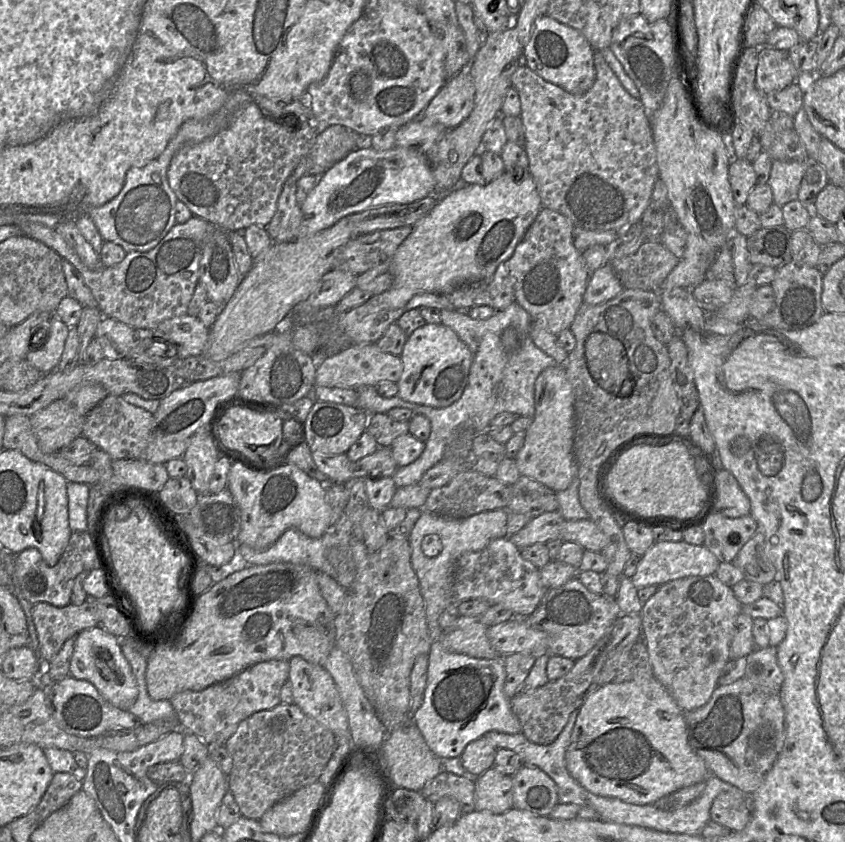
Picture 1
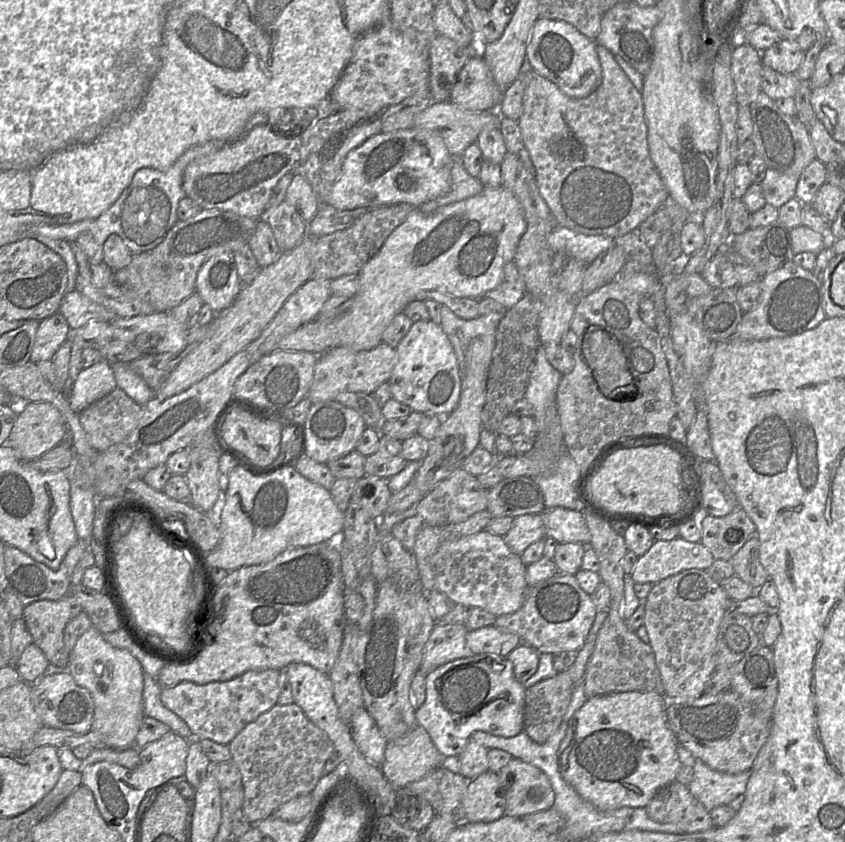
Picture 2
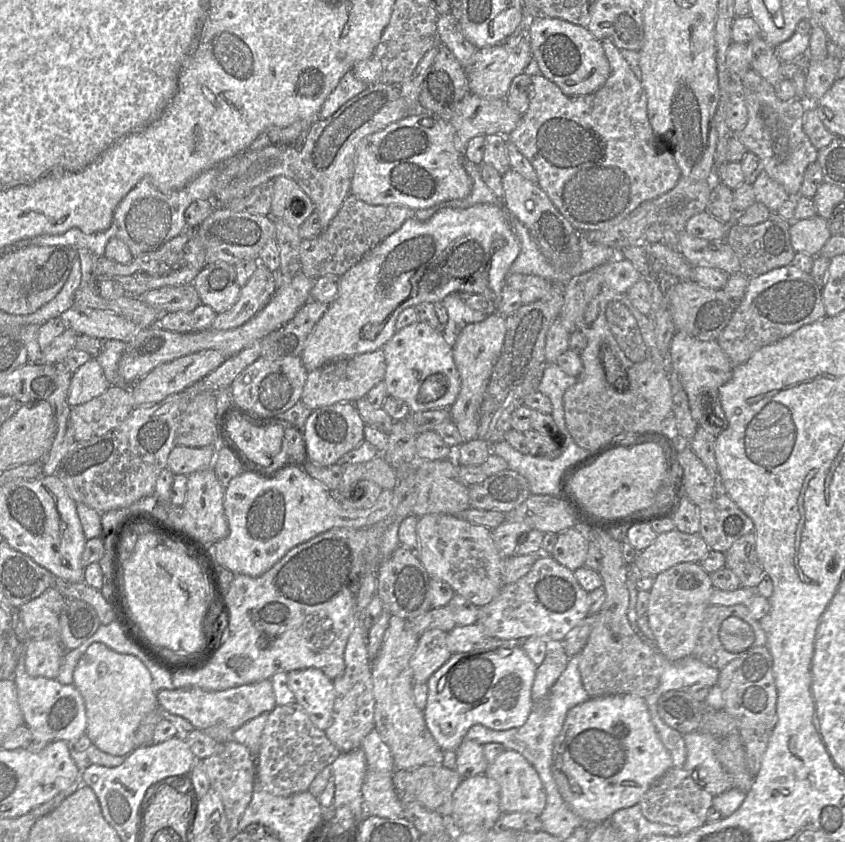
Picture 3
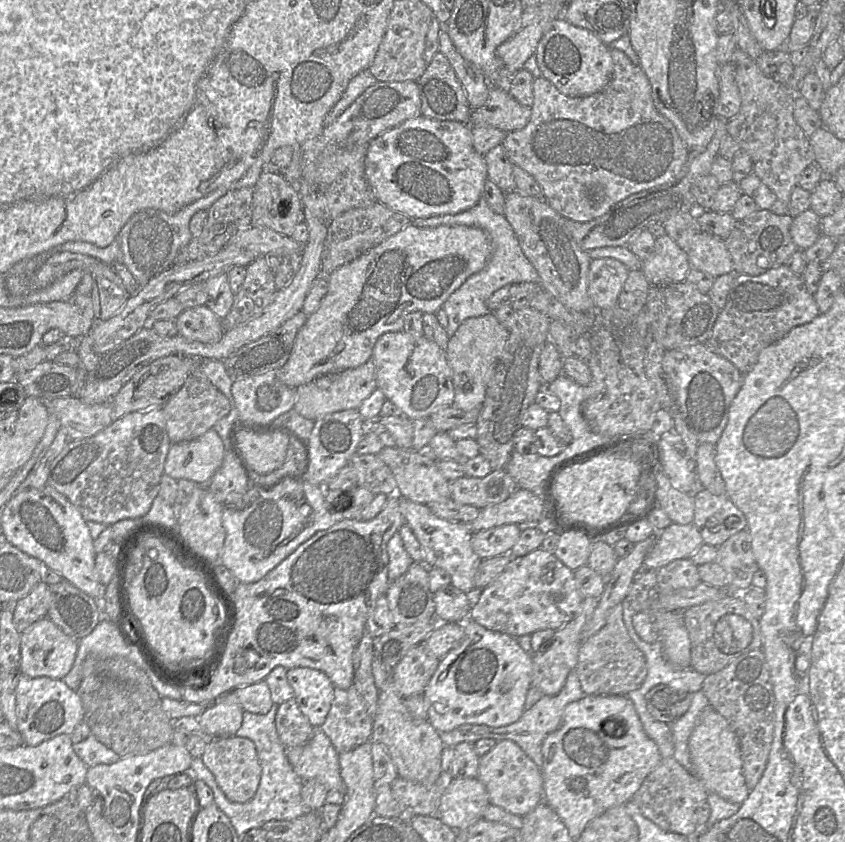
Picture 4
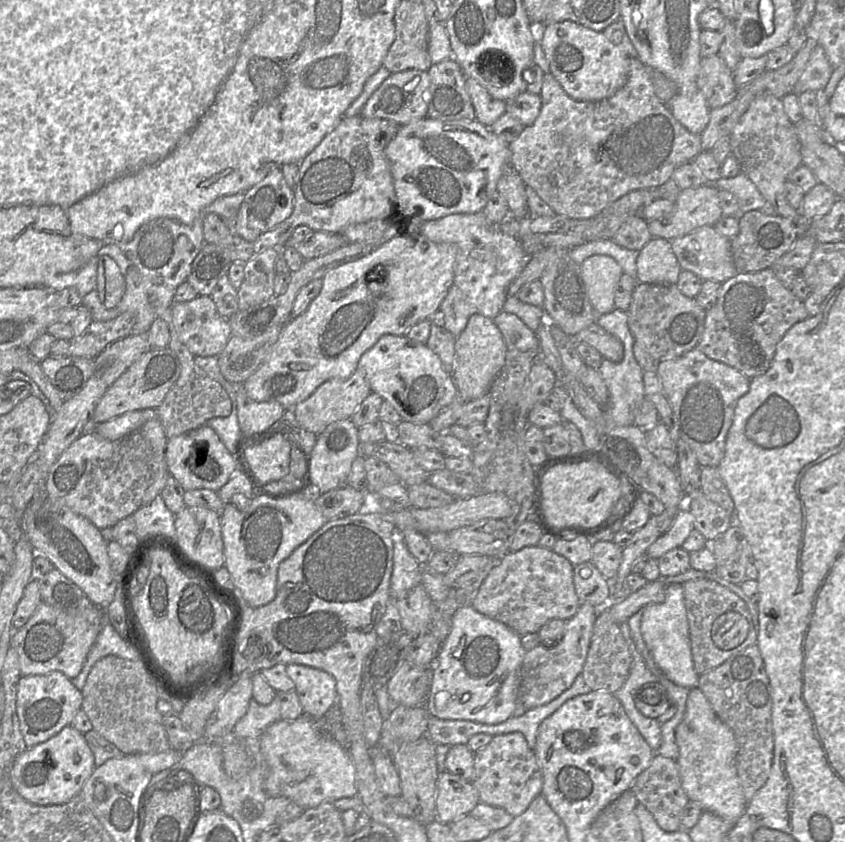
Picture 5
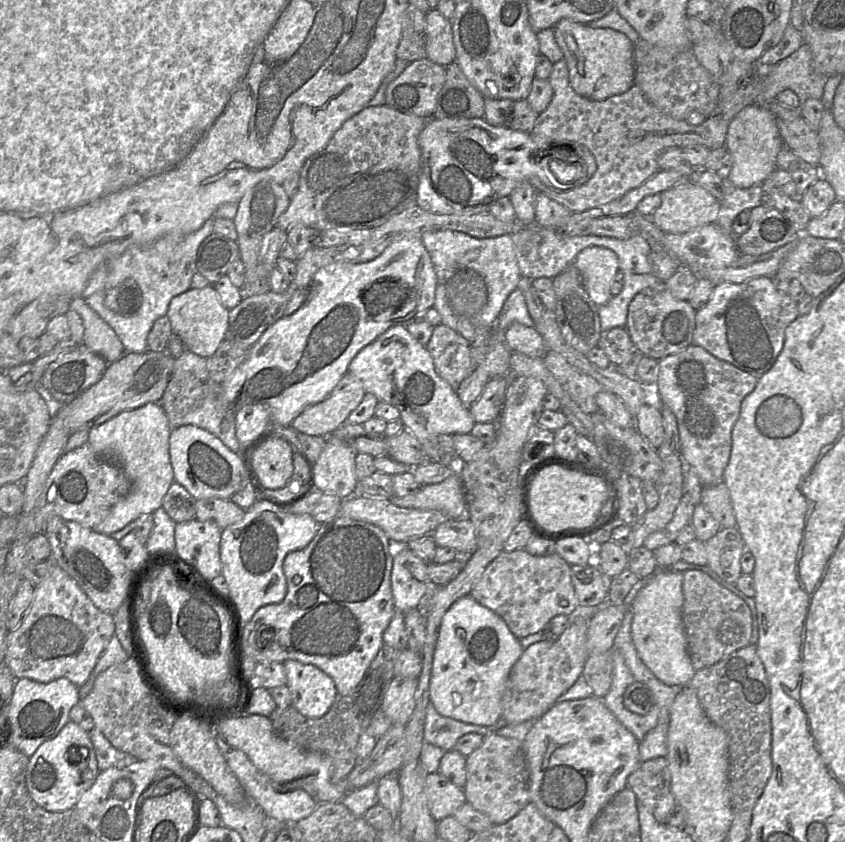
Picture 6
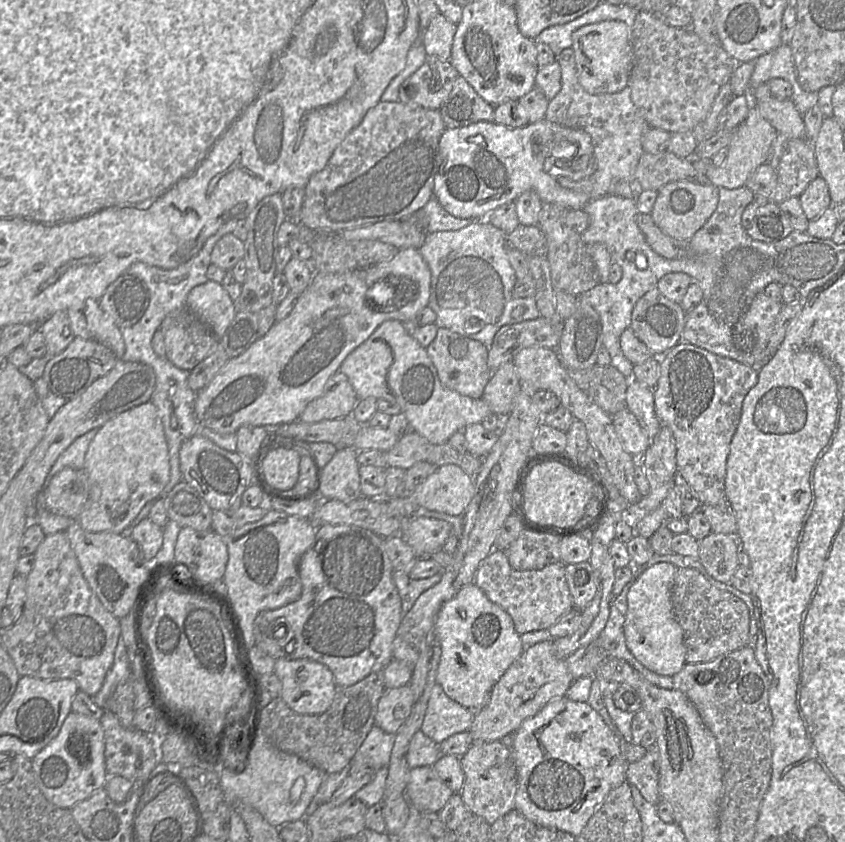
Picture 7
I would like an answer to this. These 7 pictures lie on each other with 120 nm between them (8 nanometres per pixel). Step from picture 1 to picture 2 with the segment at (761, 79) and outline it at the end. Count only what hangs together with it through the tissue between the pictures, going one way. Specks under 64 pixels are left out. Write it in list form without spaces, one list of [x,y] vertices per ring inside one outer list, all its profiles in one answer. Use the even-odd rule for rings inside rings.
[[[781,39],[761,52],[762,66],[783,74],[791,74],[800,67],[804,53],[796,40]]]

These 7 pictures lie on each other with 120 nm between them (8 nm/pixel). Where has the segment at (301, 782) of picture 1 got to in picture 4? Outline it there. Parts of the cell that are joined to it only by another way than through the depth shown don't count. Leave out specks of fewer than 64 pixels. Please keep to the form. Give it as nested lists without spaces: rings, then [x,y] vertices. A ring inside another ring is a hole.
[[[295,697],[279,705],[275,725],[285,749],[307,744],[315,732],[315,728],[301,712]]]

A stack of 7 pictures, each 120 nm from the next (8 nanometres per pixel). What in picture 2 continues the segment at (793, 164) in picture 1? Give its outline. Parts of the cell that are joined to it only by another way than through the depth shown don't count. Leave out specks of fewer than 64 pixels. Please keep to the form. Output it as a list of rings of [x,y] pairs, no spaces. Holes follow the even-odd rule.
[[[767,168],[760,185],[767,204],[779,209],[787,201],[795,197],[799,176],[788,175]]]

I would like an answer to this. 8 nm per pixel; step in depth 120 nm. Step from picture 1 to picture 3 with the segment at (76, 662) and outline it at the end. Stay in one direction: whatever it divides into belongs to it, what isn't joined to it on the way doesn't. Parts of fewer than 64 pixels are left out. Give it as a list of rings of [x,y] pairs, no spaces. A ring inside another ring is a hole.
[[[95,642],[80,657],[73,672],[73,685],[84,700],[86,734],[91,743],[107,754],[127,756],[131,753],[139,724],[149,712],[158,708],[157,693],[143,663],[133,655],[117,653]]]

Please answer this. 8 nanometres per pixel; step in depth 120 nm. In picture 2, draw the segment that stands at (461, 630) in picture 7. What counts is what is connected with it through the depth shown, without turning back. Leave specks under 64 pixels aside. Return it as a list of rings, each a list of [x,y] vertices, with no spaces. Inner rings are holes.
[[[490,653],[473,654],[445,663],[430,671],[426,677],[426,698],[416,709],[417,724],[429,734],[443,757],[459,756],[475,731],[484,731],[496,736],[513,737],[524,730],[524,683],[519,682],[513,672],[513,664],[506,657]]]

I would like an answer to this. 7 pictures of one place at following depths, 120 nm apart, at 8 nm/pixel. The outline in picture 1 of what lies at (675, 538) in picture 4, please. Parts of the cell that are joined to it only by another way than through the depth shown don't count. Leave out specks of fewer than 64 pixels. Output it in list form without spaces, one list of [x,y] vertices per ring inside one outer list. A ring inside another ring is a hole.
[[[655,542],[643,556],[637,566],[631,581],[636,588],[658,586],[691,576],[715,575],[719,560],[704,545],[694,545],[685,542]]]

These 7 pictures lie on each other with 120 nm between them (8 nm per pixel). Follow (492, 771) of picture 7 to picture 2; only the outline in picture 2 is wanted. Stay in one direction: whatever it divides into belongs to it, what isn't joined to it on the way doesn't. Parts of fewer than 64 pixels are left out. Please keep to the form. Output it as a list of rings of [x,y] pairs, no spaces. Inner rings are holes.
[[[512,758],[497,774],[506,801],[505,815],[524,817],[553,807],[551,782],[538,767]]]

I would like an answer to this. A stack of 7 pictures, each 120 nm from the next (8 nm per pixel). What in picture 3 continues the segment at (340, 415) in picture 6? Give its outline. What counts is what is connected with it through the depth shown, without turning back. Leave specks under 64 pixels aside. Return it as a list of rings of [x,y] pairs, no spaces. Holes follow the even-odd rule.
[[[381,349],[329,361],[310,372],[300,401],[311,411],[340,402],[355,403],[384,379],[386,362]]]

